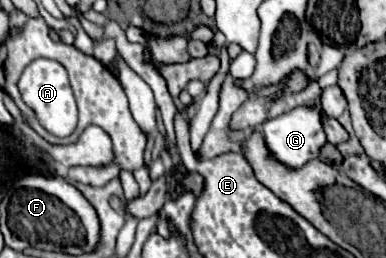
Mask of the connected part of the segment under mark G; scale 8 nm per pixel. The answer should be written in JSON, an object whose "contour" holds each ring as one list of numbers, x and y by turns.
{"contour":[[301,106,301,108,295,108,279,118,273,118,273,120,267,120,261,124,261,134,265,138,265,146,269,148,269,152,273,154,273,158,277,162,281,162,283,166,287,168,301,168,303,164,307,164,311,158,317,158,319,156,319,150,321,146,327,142,325,140,325,132,321,128,321,114,319,114,319,108,307,108,307,106]]}

